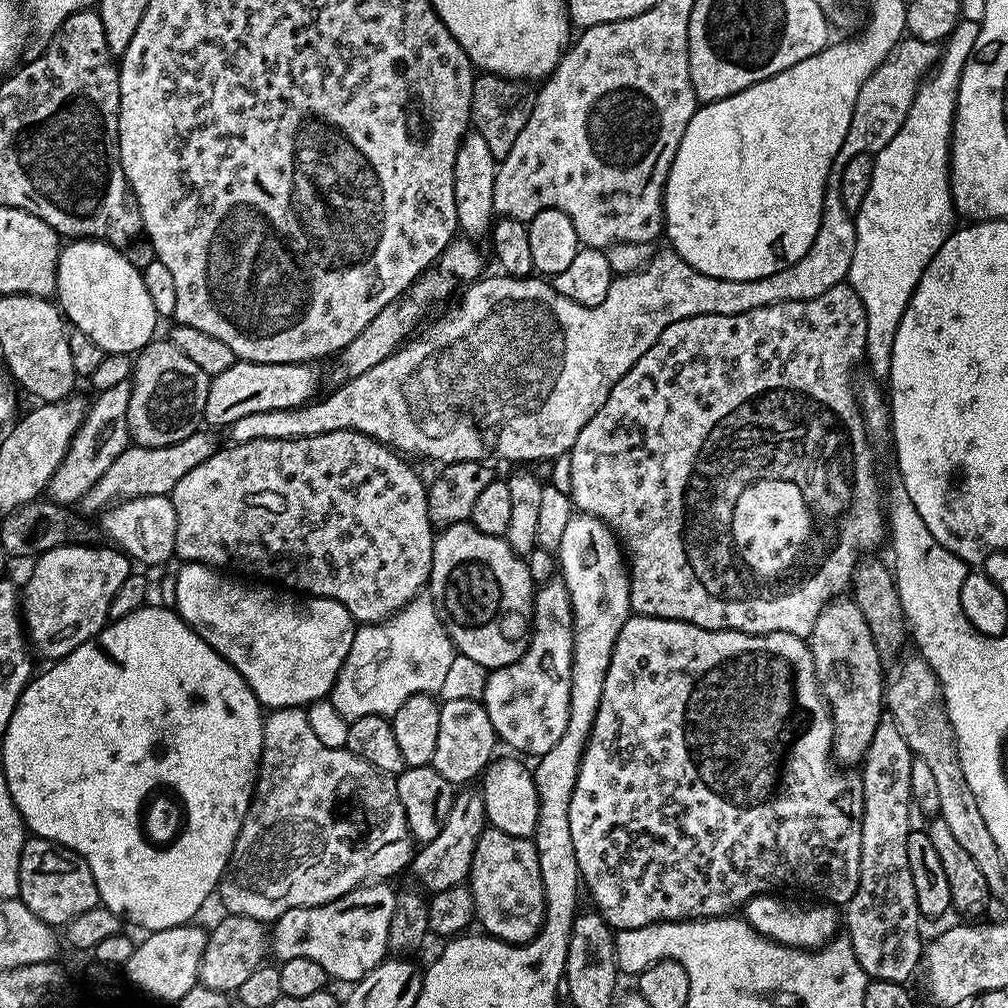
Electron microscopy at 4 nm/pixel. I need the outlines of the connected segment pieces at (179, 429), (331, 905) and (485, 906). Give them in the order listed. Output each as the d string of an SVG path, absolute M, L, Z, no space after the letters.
M161 338L153 339L152 343L147 344L146 347L140 349L138 355L135 357L134 367L132 369L132 393L130 394L128 414L129 434L131 436L131 443L142 448L161 448L162 446L170 446L174 442L182 442L182 438L190 438L190 434L201 431L202 425L204 424L206 394L208 393L208 382L210 377L207 376L195 362L190 362L190 358L186 358L186 354L182 354L182 350L178 350L178 346L174 346L171 339L160 339Z
M369 882L337 900L312 908L286 910L271 925L270 952L283 962L290 958L314 958L333 981L362 979L389 955L390 917L396 905L395 887L388 882Z
M491 826L485 827L478 838L478 846L474 846L474 858L470 862L466 884L474 894L476 920L487 935L505 940L507 944L526 944L540 932L546 911L546 881L540 873L536 845L531 839L511 836Z

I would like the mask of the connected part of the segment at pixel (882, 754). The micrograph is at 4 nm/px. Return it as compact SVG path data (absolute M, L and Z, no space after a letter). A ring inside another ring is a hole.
M891 718L881 719L862 761L862 862L858 890L846 906L846 935L858 958L858 966L862 966L872 980L902 985L907 985L908 979L917 975L922 955L922 917L908 857L908 834L913 827L914 817L910 790L913 759L910 746L906 746L906 738L902 738L902 730L898 730L895 721Z

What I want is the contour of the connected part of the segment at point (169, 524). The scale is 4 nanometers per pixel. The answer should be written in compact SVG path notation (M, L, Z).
M171 495L122 500L107 509L102 519L104 519L105 534L113 540L109 541L137 565L164 564L168 559L176 556L178 518L174 514Z

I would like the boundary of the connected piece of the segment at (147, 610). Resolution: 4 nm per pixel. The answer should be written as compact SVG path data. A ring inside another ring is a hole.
M145 606L126 614L122 618L105 624L93 640L82 642L70 654L47 665L44 673L33 675L18 698L8 728L2 733L6 782L10 798L24 819L25 829L31 835L41 836L50 842L58 842L74 850L90 866L94 882L98 886L100 904L109 908L115 916L128 920L148 932L157 932L187 924L192 916L208 900L208 895L217 891L219 882L228 868L228 859L234 850L234 842L240 833L242 822L252 801L252 789L256 787L256 776L260 772L260 755L264 741L264 717L262 706L250 690L246 678L202 639L185 620L171 607L152 608ZM164 800L164 808L159 808ZM157 816L162 823L176 820L176 837L172 841L156 841L152 832L147 832L148 819Z

